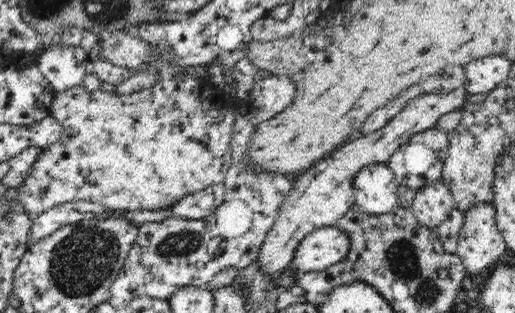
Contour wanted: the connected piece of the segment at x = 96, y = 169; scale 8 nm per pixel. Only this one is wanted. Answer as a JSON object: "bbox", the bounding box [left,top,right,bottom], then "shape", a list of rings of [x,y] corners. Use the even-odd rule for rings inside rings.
{"bbox":[18,31,242,216],"shape":[[[114,31],[111,33],[103,34],[100,36],[98,46],[101,47],[100,53],[97,55],[101,59],[112,61],[118,67],[126,67],[127,70],[136,71],[140,68],[149,69],[153,73],[156,73],[156,80],[154,85],[150,88],[140,89],[140,91],[132,92],[126,95],[116,95],[116,93],[103,93],[100,90],[88,91],[84,84],[78,84],[69,88],[68,90],[57,92],[52,98],[50,113],[51,117],[56,118],[63,127],[63,135],[60,140],[54,142],[49,147],[41,150],[41,153],[37,156],[37,161],[33,164],[33,169],[30,174],[23,180],[23,183],[19,187],[18,204],[20,209],[26,213],[36,216],[42,214],[65,202],[72,201],[88,201],[92,203],[98,203],[105,206],[112,211],[169,211],[178,201],[181,201],[185,196],[189,194],[204,190],[213,186],[214,184],[220,184],[225,181],[226,171],[230,168],[231,150],[230,141],[232,140],[232,130],[237,125],[237,119],[242,115],[242,111],[236,109],[238,106],[233,102],[225,100],[226,93],[221,91],[216,85],[213,85],[208,78],[202,78],[194,76],[190,72],[191,66],[179,66],[175,64],[170,57],[166,57],[162,53],[162,49],[158,49],[156,45],[150,45],[146,41],[142,41],[138,34],[129,31]]]}

